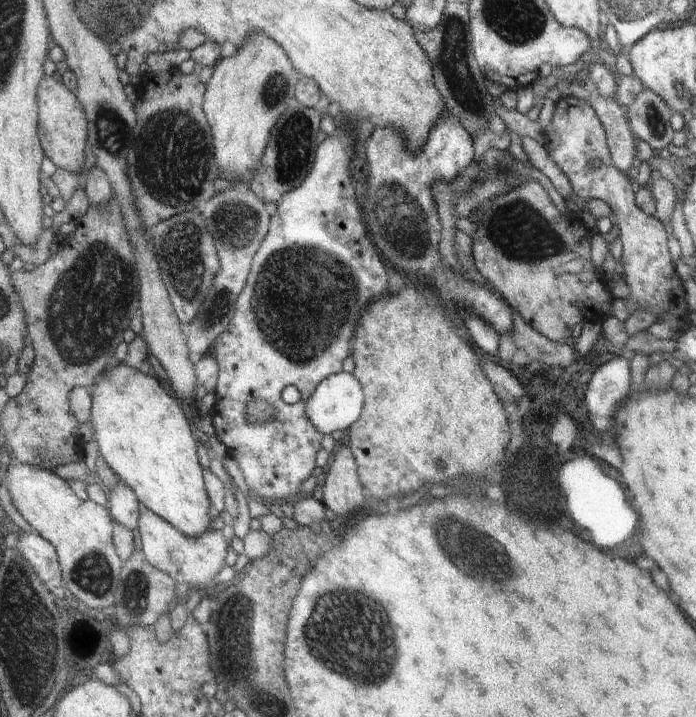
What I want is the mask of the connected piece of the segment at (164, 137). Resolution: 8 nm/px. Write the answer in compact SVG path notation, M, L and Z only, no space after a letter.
M146 68L142 71L134 86L135 107L139 121L133 130L132 144L127 156L127 175L135 193L136 208L139 210L140 222L146 234L159 222L166 221L172 214L201 209L216 194L214 181L221 176L219 164L215 160L215 138L207 114L203 110L206 96L206 84L198 77L197 71L185 74L176 68L163 72L152 72Z

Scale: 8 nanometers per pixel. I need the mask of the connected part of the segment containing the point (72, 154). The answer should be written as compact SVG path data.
M50 75L44 78L40 86L40 136L47 156L57 165L57 168L66 168L72 172L79 173L84 160L86 160L86 142L90 126L87 122L87 114L84 111L83 103L78 95L62 79Z

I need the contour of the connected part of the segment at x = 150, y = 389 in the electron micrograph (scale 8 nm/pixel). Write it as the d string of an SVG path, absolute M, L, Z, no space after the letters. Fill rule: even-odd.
M121 361L116 366L108 366L108 370L104 370L103 374L100 374L99 381L91 389L91 424L94 431L93 440L98 444L100 450L100 457L104 459L104 462L110 466L112 472L118 476L119 480L124 482L126 486L131 487L135 494L138 496L140 504L148 507L148 510L152 510L154 514L158 514L160 518L166 519L176 526L184 534L190 534L191 536L200 536L208 531L208 524L210 524L210 501L208 493L204 488L204 480L202 480L202 468L200 468L200 462L198 462L198 454L196 454L196 444L194 444L194 438L192 438L192 432L190 432L190 424L182 412L182 408L176 404L176 400L160 386L160 382L156 380L156 376L150 378L146 376L146 373L138 372L134 366L128 366L126 362Z

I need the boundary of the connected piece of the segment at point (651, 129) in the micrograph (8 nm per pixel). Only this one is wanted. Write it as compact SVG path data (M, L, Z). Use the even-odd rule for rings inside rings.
M642 89L634 102L625 108L625 114L634 136L644 140L654 152L659 152L673 142L673 113L668 104L652 90Z

